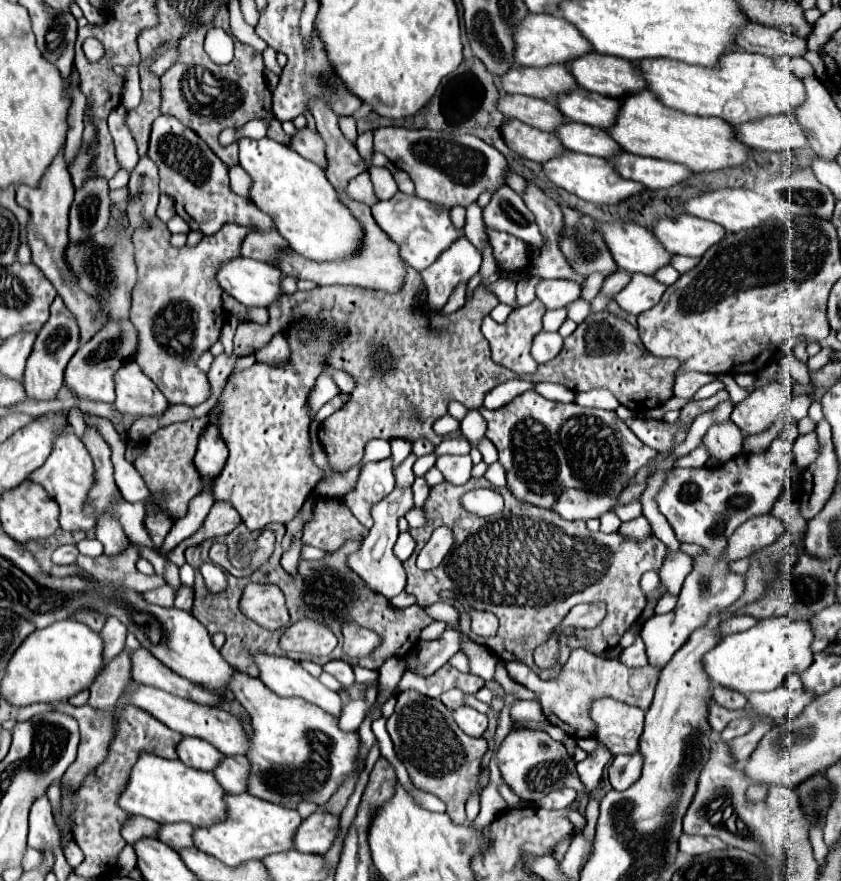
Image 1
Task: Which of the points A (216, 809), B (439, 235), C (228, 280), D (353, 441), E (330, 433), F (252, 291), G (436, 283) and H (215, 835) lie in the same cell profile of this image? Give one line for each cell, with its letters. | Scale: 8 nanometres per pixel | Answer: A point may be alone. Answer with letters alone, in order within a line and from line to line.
A
B
C F
D E
G
H

